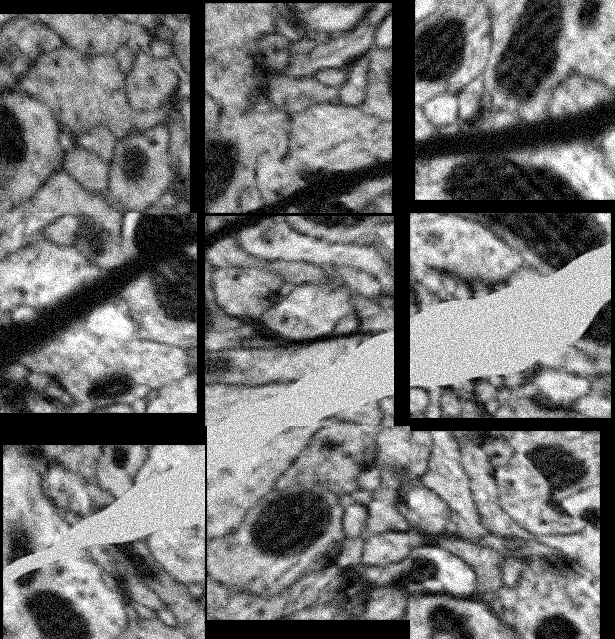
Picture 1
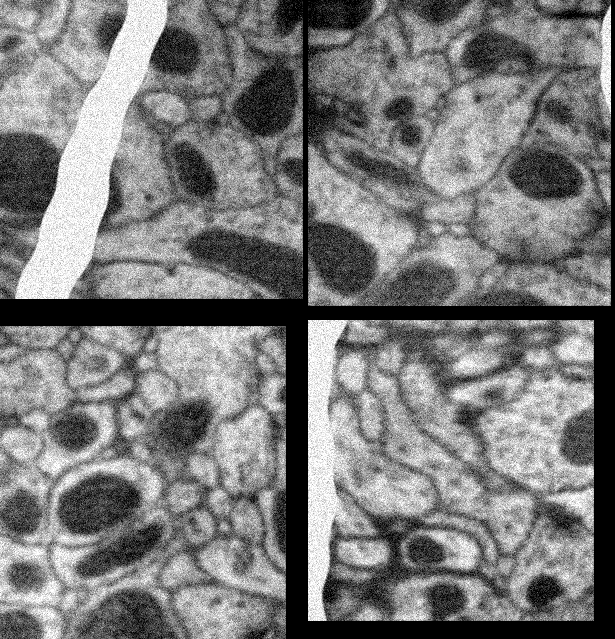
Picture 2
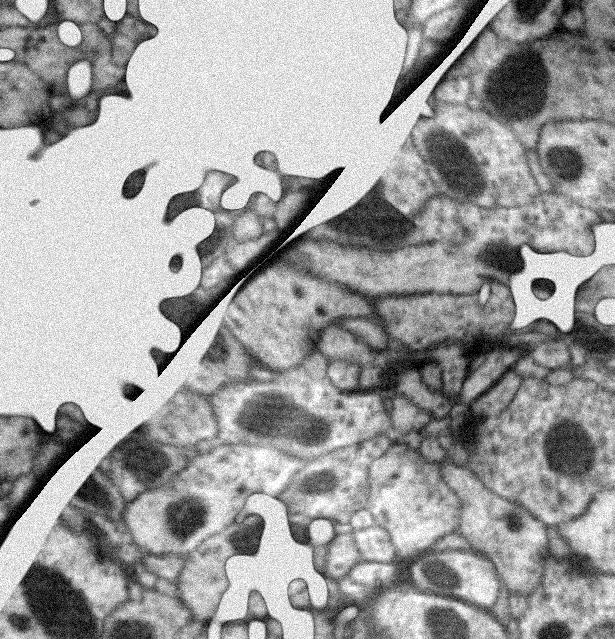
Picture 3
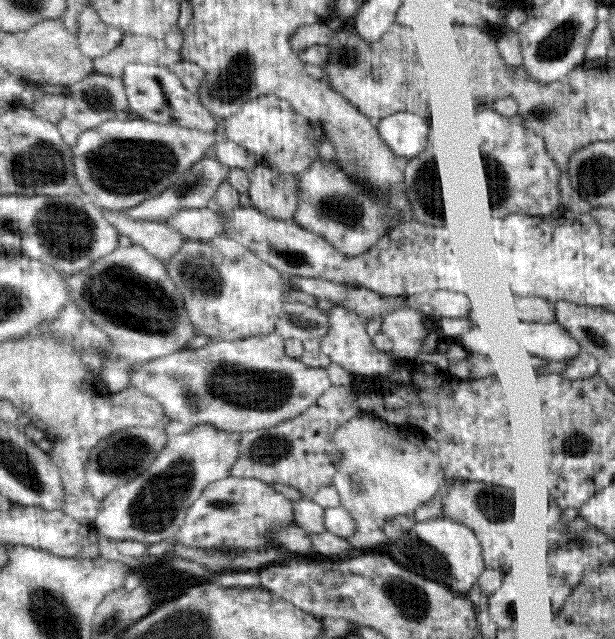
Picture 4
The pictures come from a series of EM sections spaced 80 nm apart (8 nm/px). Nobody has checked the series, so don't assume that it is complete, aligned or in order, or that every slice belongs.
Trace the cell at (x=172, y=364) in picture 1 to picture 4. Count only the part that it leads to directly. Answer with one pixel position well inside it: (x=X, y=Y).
(x=51, y=385)

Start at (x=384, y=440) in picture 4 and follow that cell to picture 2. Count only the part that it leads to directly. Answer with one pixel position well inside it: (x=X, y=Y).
(x=383, y=487)

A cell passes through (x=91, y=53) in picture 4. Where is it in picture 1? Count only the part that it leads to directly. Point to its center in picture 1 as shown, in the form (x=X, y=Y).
(x=151, y=80)

